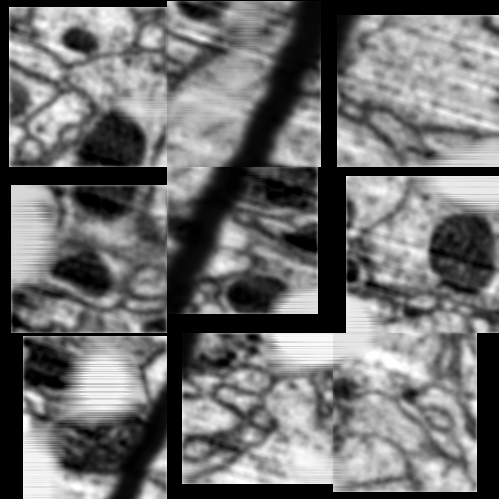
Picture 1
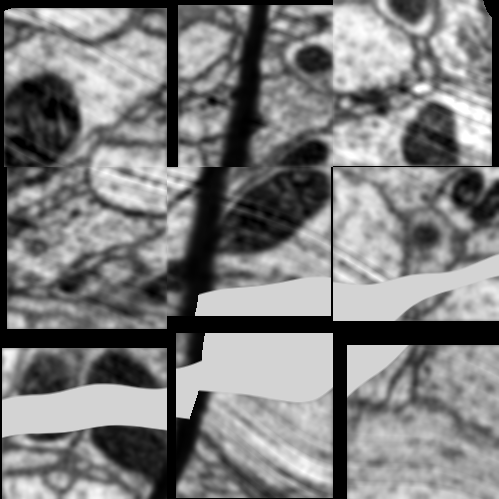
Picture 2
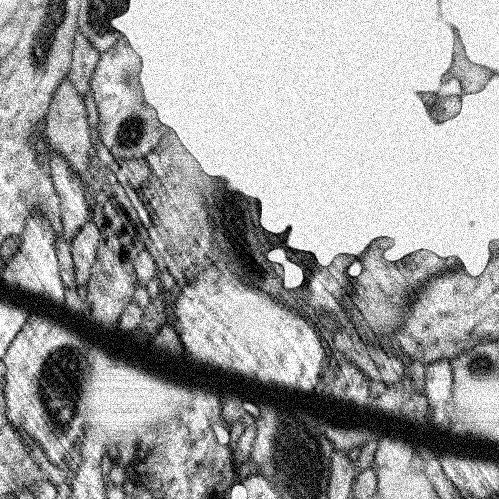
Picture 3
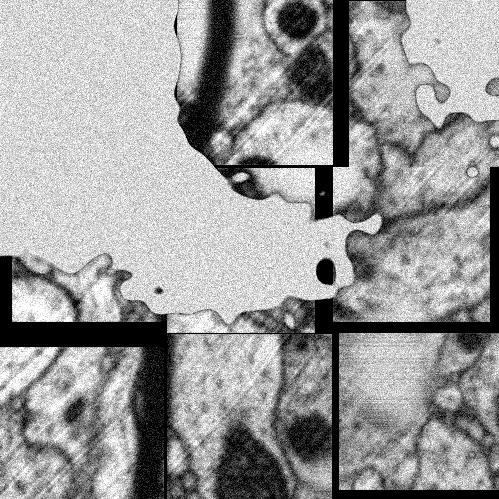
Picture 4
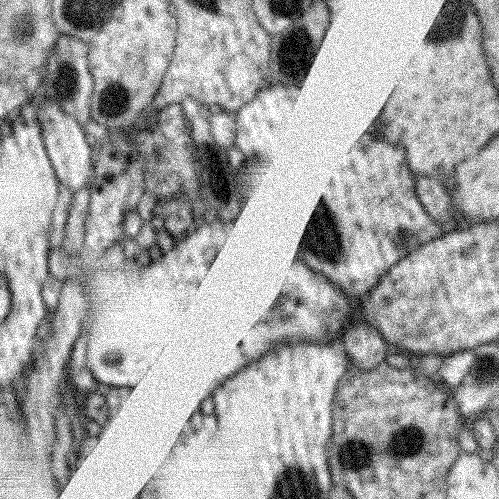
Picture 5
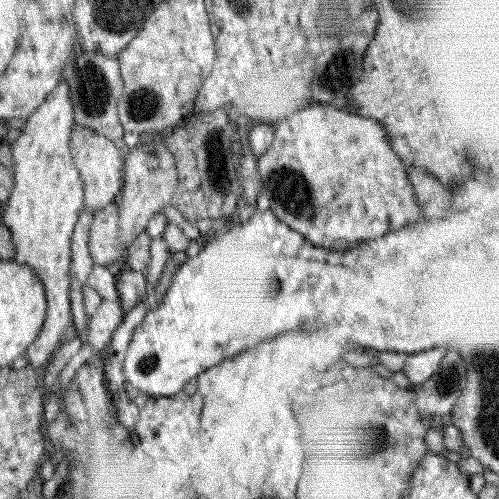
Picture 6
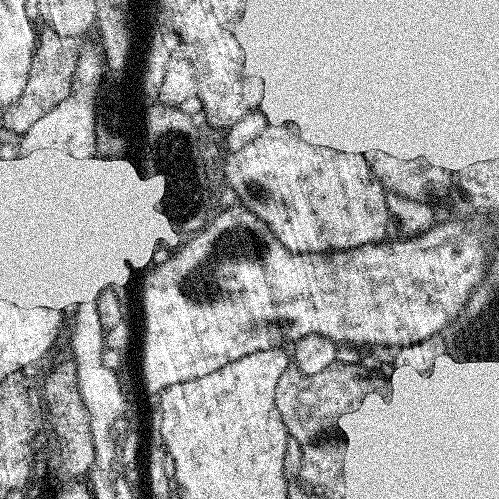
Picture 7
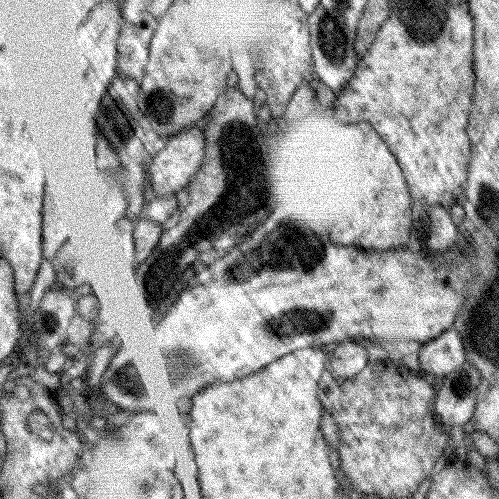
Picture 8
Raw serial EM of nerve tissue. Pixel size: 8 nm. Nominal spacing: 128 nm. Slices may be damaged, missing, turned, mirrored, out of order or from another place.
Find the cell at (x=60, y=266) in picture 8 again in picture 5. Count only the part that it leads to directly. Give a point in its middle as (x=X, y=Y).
(x=74, y=229)

